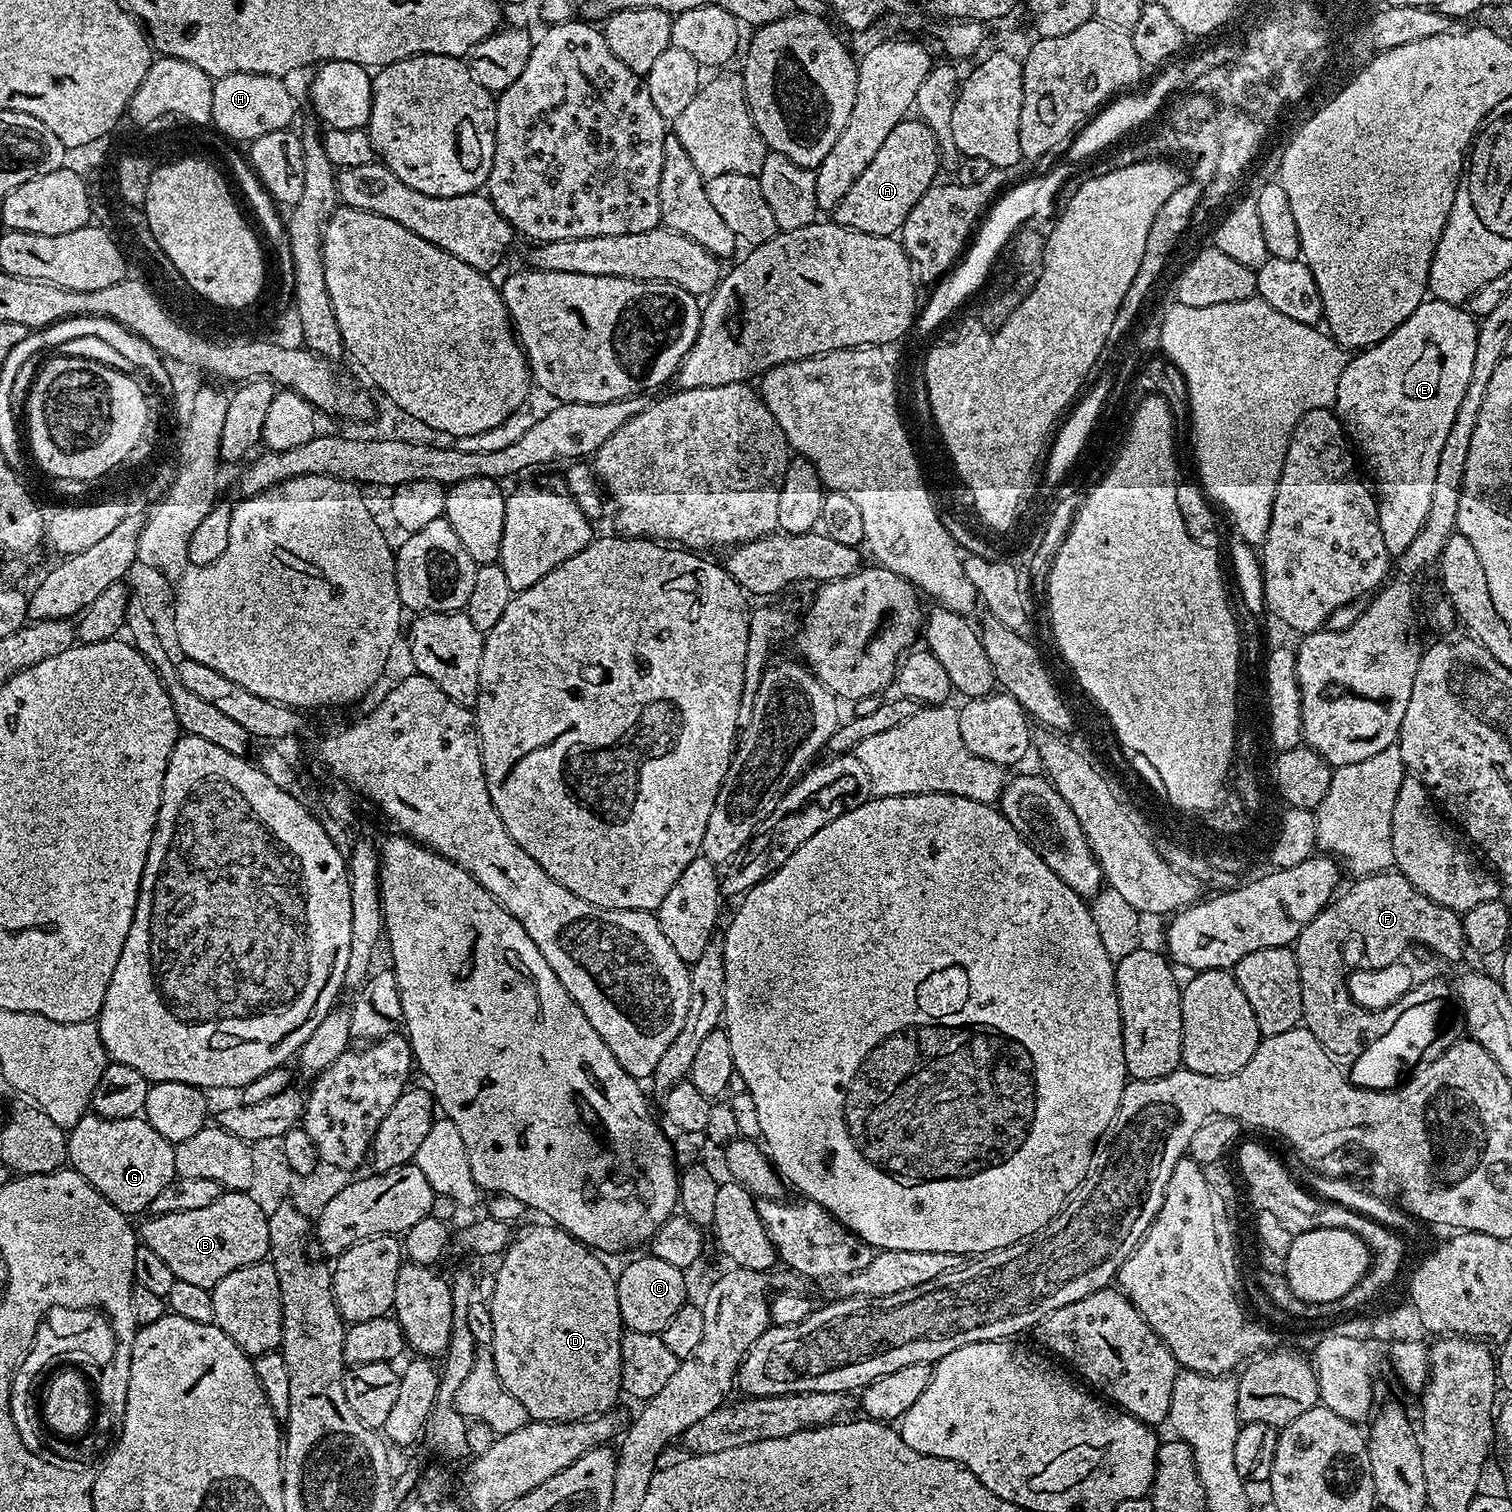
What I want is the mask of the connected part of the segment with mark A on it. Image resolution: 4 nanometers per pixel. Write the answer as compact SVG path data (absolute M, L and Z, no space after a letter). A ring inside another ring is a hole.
M919 118L898 122L898 126L890 130L886 142L882 142L878 154L874 154L874 162L862 170L858 182L850 186L846 198L838 202L834 209L835 223L862 234L896 236L904 227L910 210L914 210L918 198L922 198L922 194L937 183L936 171L939 168L942 168L940 141L931 126Z

